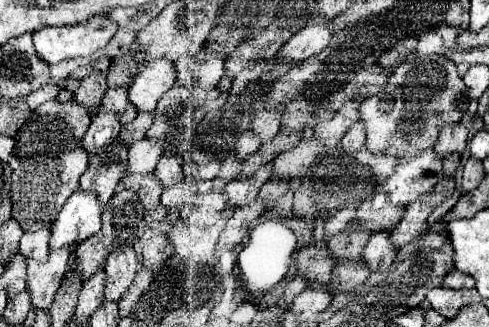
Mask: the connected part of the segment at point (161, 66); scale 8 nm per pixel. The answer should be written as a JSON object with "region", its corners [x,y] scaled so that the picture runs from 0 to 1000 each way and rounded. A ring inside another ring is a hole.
{"region":[[[342,174],[301,193],[264,266],[264,309],[284,339],[313,339],[329,291],[358,260],[362,205]]]}

